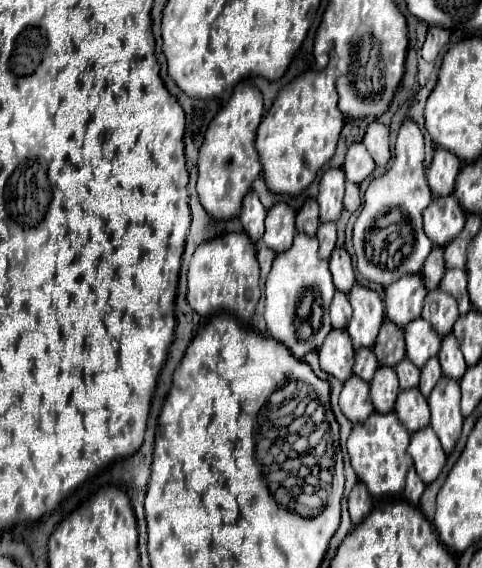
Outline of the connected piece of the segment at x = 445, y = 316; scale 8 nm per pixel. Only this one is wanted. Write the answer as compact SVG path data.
M442 289L428 291L424 299L424 309L422 309L422 319L426 319L438 335L448 335L452 331L452 325L458 317L458 305L452 299L452 295L444 293Z

